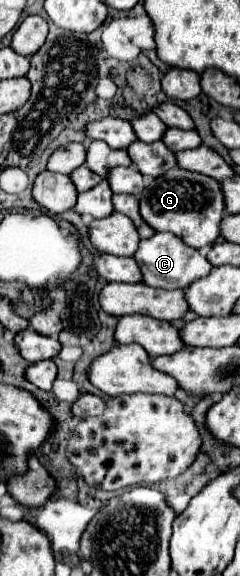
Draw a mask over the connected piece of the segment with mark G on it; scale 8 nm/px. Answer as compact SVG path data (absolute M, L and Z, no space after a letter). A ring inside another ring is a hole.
M178 167L170 169L162 177L154 179L140 195L140 215L142 219L154 229L154 231L168 231L180 237L188 247L202 249L212 245L220 235L218 235L218 223L224 215L224 199L222 199L222 189L216 179L208 179L206 175L190 173L190 171L178 171Z

